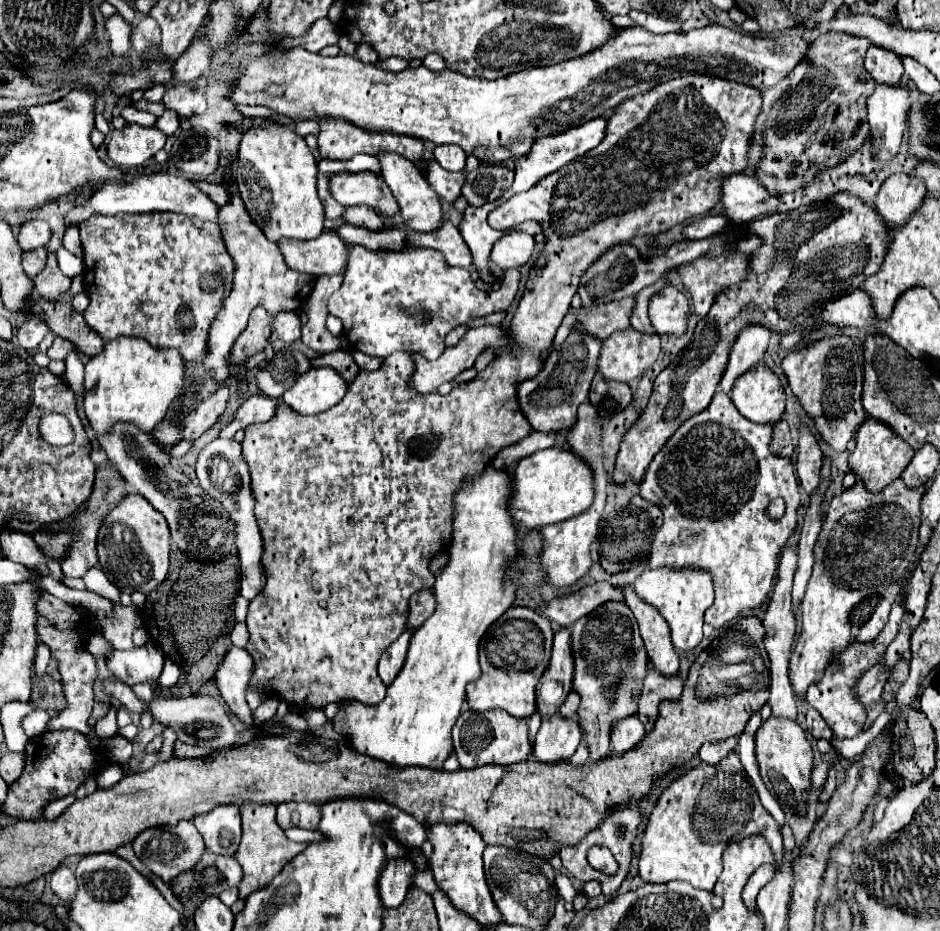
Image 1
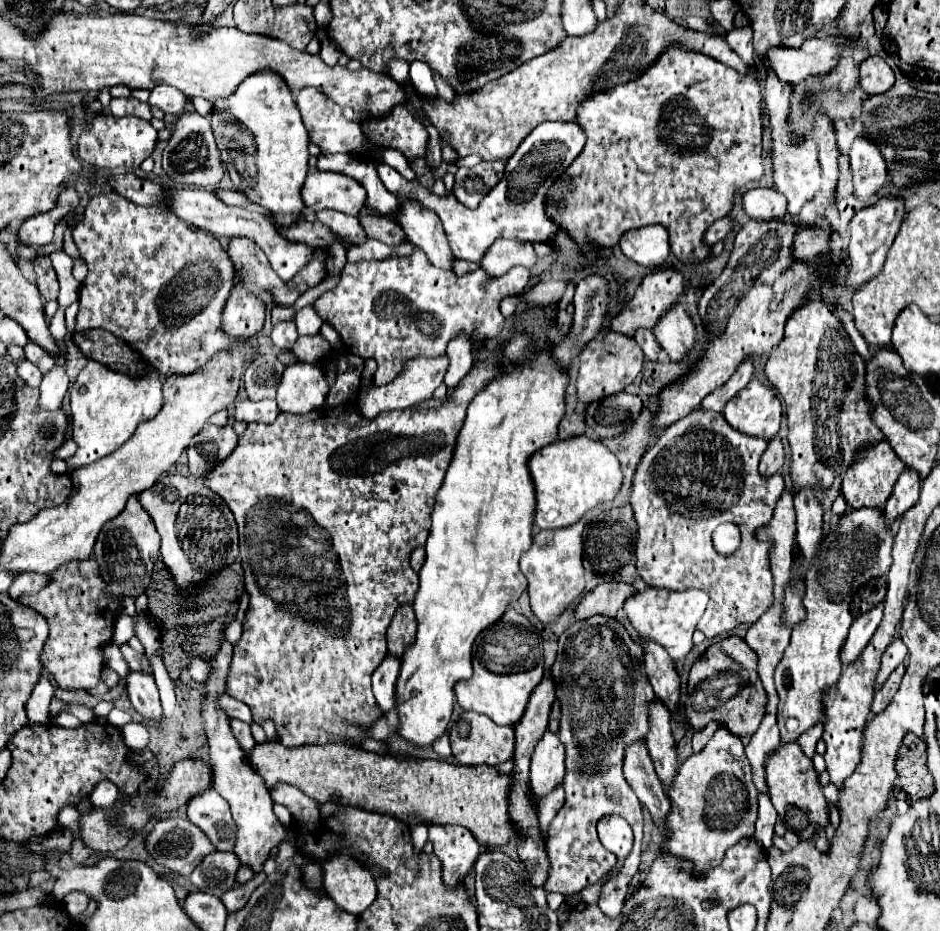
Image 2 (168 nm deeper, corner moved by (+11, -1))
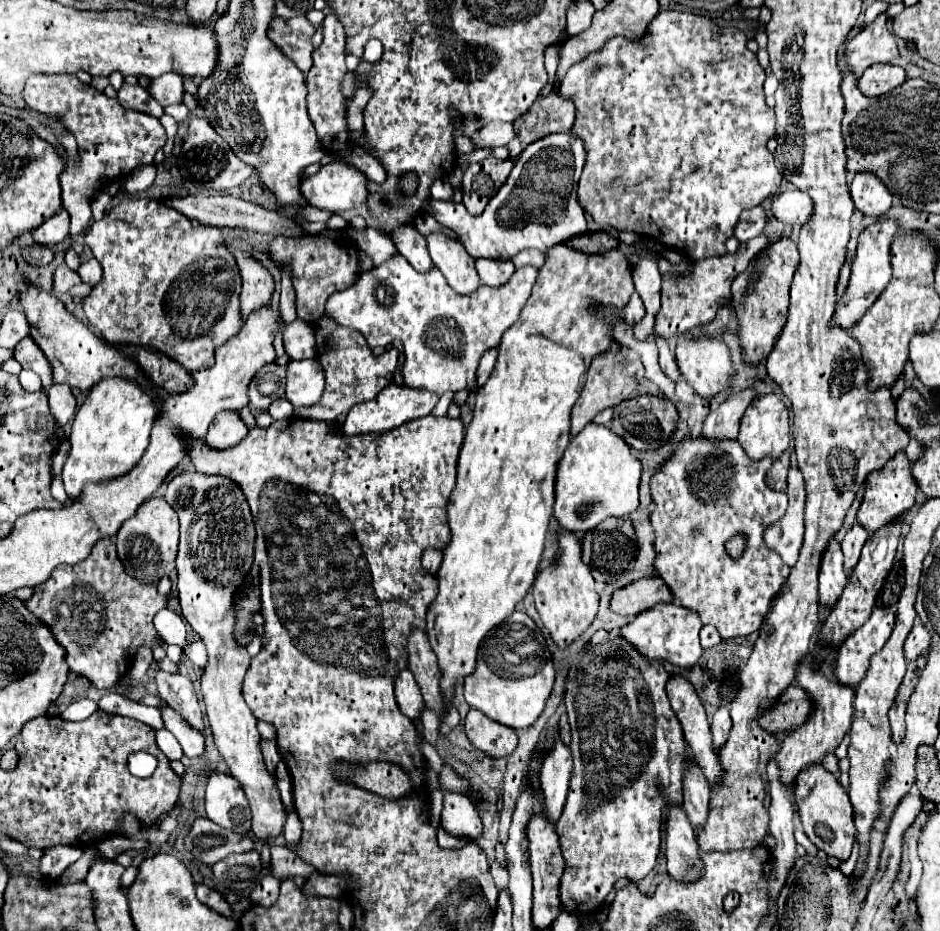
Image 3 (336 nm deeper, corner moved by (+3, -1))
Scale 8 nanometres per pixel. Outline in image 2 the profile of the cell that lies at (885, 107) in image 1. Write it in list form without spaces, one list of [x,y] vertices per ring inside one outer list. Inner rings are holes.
[[[857,137],[849,151],[849,163],[853,173],[855,197],[869,199],[887,183],[887,167],[877,151],[865,137]]]

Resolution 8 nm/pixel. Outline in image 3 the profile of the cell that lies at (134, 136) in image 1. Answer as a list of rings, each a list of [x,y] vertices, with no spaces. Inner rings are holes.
[[[31,75],[23,97],[27,105],[47,117],[61,119],[69,133],[77,139],[81,161],[69,163],[61,175],[63,207],[71,215],[71,235],[83,233],[91,223],[89,201],[111,181],[129,175],[135,167],[151,165],[159,147],[165,145],[165,129],[159,119],[145,113],[121,109],[117,99],[107,99],[103,93],[79,83],[77,77]]]

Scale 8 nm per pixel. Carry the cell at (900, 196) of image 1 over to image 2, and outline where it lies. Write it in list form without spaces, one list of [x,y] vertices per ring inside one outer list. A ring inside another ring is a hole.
[[[881,199],[877,205],[861,209],[849,223],[849,269],[847,269],[847,285],[855,289],[863,287],[867,281],[877,277],[883,269],[885,255],[899,231],[899,225],[905,215],[903,199]]]

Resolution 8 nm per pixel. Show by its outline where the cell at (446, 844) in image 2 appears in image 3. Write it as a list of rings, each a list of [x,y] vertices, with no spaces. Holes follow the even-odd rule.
[[[447,793],[445,795],[445,805],[441,813],[441,827],[457,837],[457,839],[467,839],[469,843],[479,841],[483,835],[483,823],[481,817],[471,803],[469,797],[463,797],[459,793]]]

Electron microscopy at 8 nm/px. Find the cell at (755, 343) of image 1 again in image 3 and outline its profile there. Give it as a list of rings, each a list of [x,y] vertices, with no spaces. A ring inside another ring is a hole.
[[[741,389],[737,393],[731,393],[715,411],[709,413],[703,425],[703,435],[717,439],[717,437],[737,437],[739,419],[743,417],[749,403],[757,397],[755,389]]]

